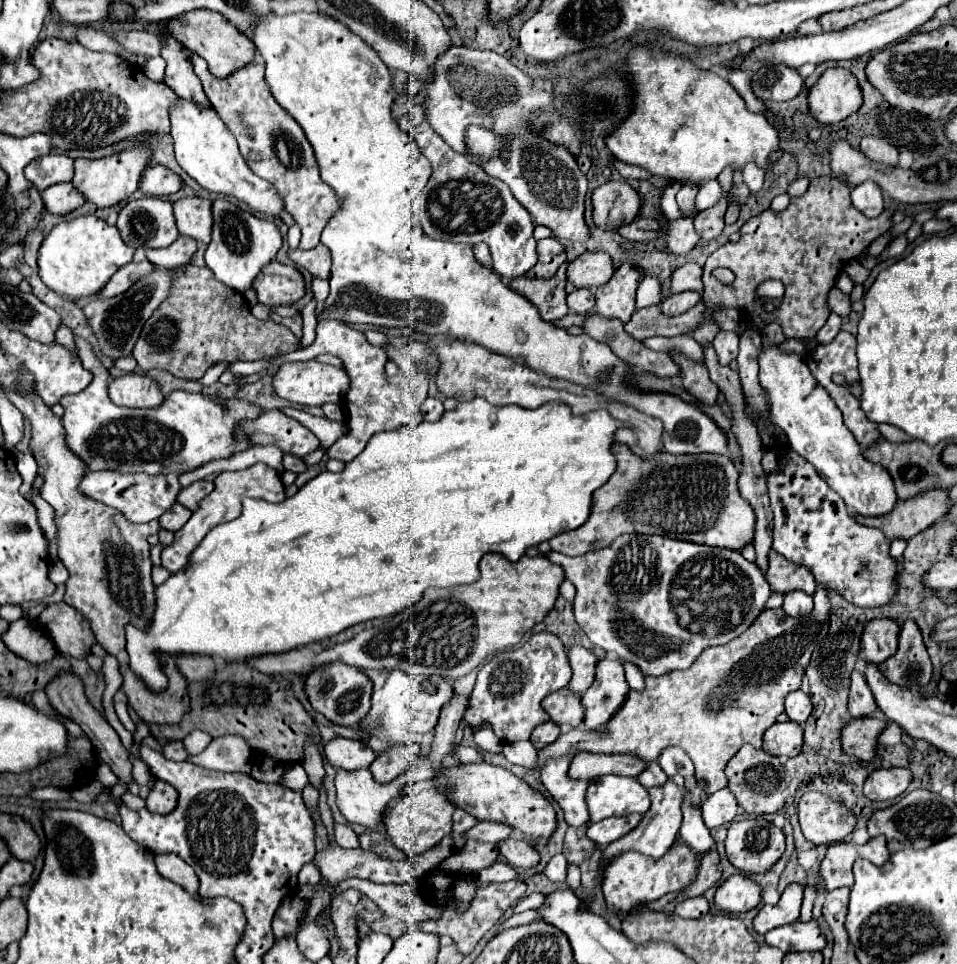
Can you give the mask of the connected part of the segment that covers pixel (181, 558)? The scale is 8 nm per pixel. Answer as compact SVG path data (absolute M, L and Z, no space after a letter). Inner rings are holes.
M256 463L256 465L252 465L248 469L242 469L242 471L224 471L224 473L220 473L214 479L214 491L200 501L198 511L194 511L192 517L186 521L186 525L180 527L180 531L174 533L172 545L162 551L162 567L168 569L172 575L182 571L188 563L190 553L200 545L200 541L206 537L206 533L212 527L216 527L220 523L226 523L226 521L232 521L240 515L240 505L242 505L244 497L264 499L264 501L270 501L270 503L284 501L286 495L284 495L284 485L282 485L280 473L272 467L268 467L266 463Z

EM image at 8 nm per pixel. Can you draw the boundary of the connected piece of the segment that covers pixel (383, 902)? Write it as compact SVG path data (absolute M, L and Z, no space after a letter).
M348 878L335 887L334 893L339 895L343 891L356 888L364 891L388 917L410 925L412 921L430 921L440 919L442 909L426 903L420 895L418 885L382 885L359 878Z

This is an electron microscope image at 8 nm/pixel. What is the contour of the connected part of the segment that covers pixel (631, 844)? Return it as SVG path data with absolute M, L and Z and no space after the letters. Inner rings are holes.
M668 779L668 783L662 785L662 787L652 787L652 789L648 789L648 793L650 793L652 807L650 807L650 811L642 817L642 823L638 825L638 829L634 829L632 833L624 835L622 839L610 843L610 845L602 851L602 857L604 857L602 861L608 861L612 855L618 855L618 853L624 853L624 851L630 851L630 849L640 851L640 853L644 853L644 855L650 855L650 857L654 857L654 859L660 859L660 857L672 847L672 843L674 843L674 839L676 839L676 833L678 833L678 829L680 829L680 825L682 825L682 799L684 799L684 793L682 793L682 789L680 789L678 785L674 785L672 779Z

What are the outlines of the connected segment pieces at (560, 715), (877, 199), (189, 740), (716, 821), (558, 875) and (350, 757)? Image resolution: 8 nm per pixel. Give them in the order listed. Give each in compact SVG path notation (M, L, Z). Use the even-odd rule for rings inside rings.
M570 689L550 693L542 701L542 707L550 715L550 719L558 725L578 727L584 719L584 709L582 709L582 703L580 703L580 695L572 693Z
M864 181L862 185L856 185L852 189L852 203L866 217L876 217L884 209L882 189L874 181Z
M201 730L192 731L192 733L182 740L190 755L197 755L198 753L202 752L211 741L212 737L205 731Z
M720 789L716 793L712 793L702 809L702 817L708 829L732 823L732 819L736 817L736 809L738 809L738 801L736 797L732 797L732 793L728 789Z
M554 855L550 859L550 863L546 865L546 871L544 875L552 881L564 881L566 879L566 867L568 867L568 861L564 855Z
M336 737L328 741L324 745L324 753L332 767L348 769L348 771L368 767L372 759L376 759L374 751L366 743L356 739L344 739L344 737Z

